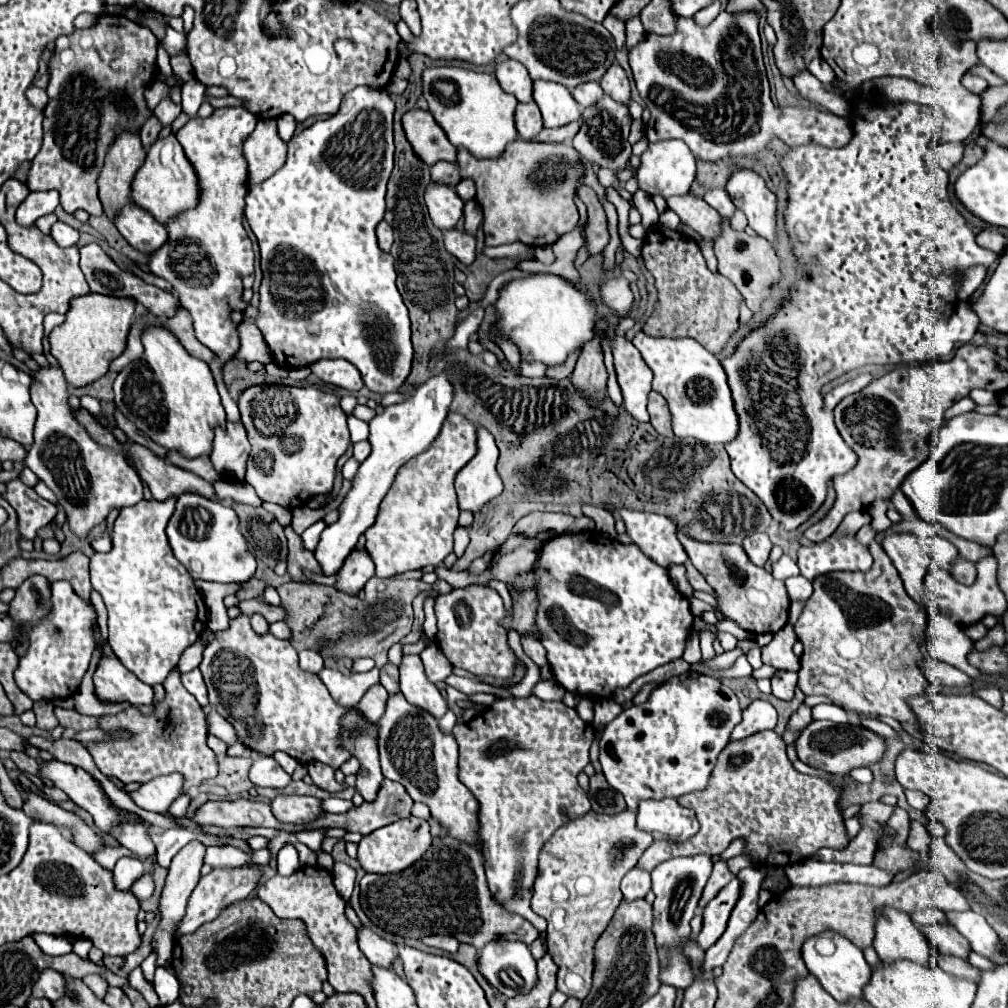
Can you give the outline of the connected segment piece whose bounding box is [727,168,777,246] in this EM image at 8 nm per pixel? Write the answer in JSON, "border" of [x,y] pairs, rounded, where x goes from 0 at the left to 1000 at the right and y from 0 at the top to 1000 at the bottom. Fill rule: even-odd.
{"border":[[[729,167],[721,181],[721,192],[725,192],[727,202],[741,214],[743,224],[769,244],[771,194],[759,185],[757,177],[747,169]]]}

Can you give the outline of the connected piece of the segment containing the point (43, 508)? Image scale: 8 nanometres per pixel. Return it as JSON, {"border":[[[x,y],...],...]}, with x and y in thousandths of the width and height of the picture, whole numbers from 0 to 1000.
{"border":[[[19,476],[7,478],[5,496],[17,506],[19,528],[23,534],[35,534],[37,526],[47,522],[57,510],[57,504],[51,498],[37,492],[33,484],[21,480]]]}

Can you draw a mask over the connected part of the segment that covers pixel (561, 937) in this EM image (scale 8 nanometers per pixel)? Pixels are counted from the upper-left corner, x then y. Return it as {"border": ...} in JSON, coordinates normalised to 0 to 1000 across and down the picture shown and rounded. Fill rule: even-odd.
{"border":[[[620,804],[620,806],[612,808],[612,810],[598,810],[598,808],[582,806],[578,812],[566,813],[564,817],[557,819],[557,821],[549,827],[549,831],[539,839],[539,843],[537,843],[537,847],[535,847],[535,869],[533,869],[533,873],[531,873],[531,887],[529,887],[529,893],[527,893],[527,901],[529,901],[529,905],[531,905],[531,907],[539,909],[539,911],[545,915],[545,919],[543,919],[543,942],[545,942],[545,946],[547,946],[549,954],[555,958],[555,964],[553,964],[553,982],[557,982],[559,986],[563,986],[563,988],[570,988],[570,990],[574,990],[574,992],[578,992],[578,990],[584,986],[584,982],[586,982],[586,968],[588,968],[588,940],[590,940],[590,935],[592,935],[592,931],[596,929],[596,925],[600,923],[600,919],[604,917],[604,913],[608,911],[608,907],[610,907],[612,899],[616,897],[616,891],[618,891],[618,889],[616,889],[614,877],[616,877],[618,869],[620,869],[626,861],[630,861],[632,853],[636,851],[636,847],[638,847],[646,837],[648,837],[648,829],[646,829],[646,827],[642,827],[642,825],[632,823],[632,819],[630,819],[630,806]],[[566,970],[568,970],[568,982],[565,981],[567,979],[567,975],[565,976],[563,974],[562,976],[561,974],[561,972],[564,972]]]}

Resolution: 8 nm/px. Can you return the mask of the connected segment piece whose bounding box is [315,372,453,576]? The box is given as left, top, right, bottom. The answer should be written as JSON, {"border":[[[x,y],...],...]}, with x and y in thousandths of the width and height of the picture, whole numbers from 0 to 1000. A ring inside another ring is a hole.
{"border":[[[438,369],[420,379],[406,397],[376,407],[372,415],[366,419],[366,438],[370,446],[366,454],[356,462],[356,468],[350,476],[350,484],[336,502],[336,516],[320,526],[318,536],[313,544],[313,554],[320,562],[320,567],[324,571],[340,562],[340,556],[352,544],[356,532],[370,520],[374,512],[374,502],[382,492],[382,488],[386,486],[396,462],[400,462],[410,452],[422,448],[430,440],[439,423],[441,413],[445,411],[447,397],[449,397],[449,381],[445,377],[445,371]]]}

